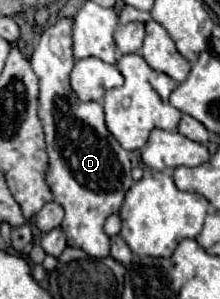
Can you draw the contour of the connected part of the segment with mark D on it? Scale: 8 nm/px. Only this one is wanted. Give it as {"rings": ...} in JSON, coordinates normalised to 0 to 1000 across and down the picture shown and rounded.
{"rings":[[[273,57],[255,77],[218,84],[191,104],[191,124],[145,171],[136,211],[145,211],[155,244],[182,264],[182,365],[173,365],[173,385],[182,385],[191,418],[200,418],[218,525],[227,525],[209,605],[236,632],[245,672],[264,686],[282,686],[291,712],[300,712],[300,726],[282,739],[282,773],[309,793],[309,819],[391,839],[409,860],[464,866],[464,860],[500,853],[500,793],[473,773],[473,739],[482,739],[491,719],[545,706],[545,692],[564,679],[564,652],[600,619],[591,525],[582,525],[591,512],[573,498],[555,498],[545,478],[482,431],[464,351],[436,344],[436,338],[382,344],[318,298],[309,251],[318,251],[327,217],[336,217],[336,191],[327,191],[327,64],[318,57]]]}

